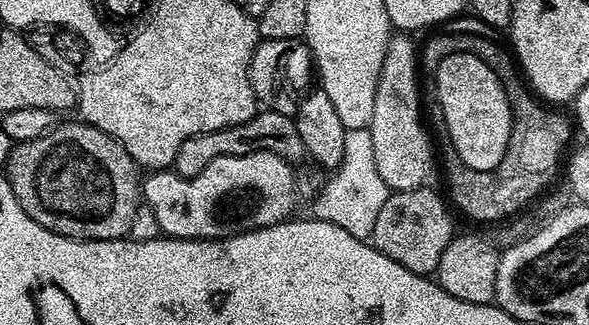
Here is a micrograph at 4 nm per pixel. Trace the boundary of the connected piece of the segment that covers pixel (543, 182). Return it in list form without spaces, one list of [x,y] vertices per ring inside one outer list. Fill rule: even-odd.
[[[435,34],[421,46],[421,70],[424,75],[434,75],[435,69],[441,64],[441,60],[445,60],[445,56],[472,54],[493,67],[505,88],[507,98],[511,101],[509,144],[501,164],[497,164],[497,168],[492,170],[471,170],[459,159],[451,143],[451,137],[446,134],[447,126],[443,122],[442,114],[429,122],[430,129],[435,134],[440,134],[437,158],[440,163],[443,161],[443,174],[447,177],[447,190],[451,193],[450,201],[453,206],[455,201],[454,209],[459,209],[465,217],[472,218],[475,222],[491,222],[487,224],[499,224],[518,215],[524,208],[530,207],[527,205],[543,189],[546,191],[552,185],[550,182],[554,180],[555,173],[558,170],[560,173],[571,130],[573,134],[572,123],[568,119],[567,123],[555,111],[558,109],[544,104],[532,93],[512,55],[504,50],[497,43],[490,42],[483,34]]]

